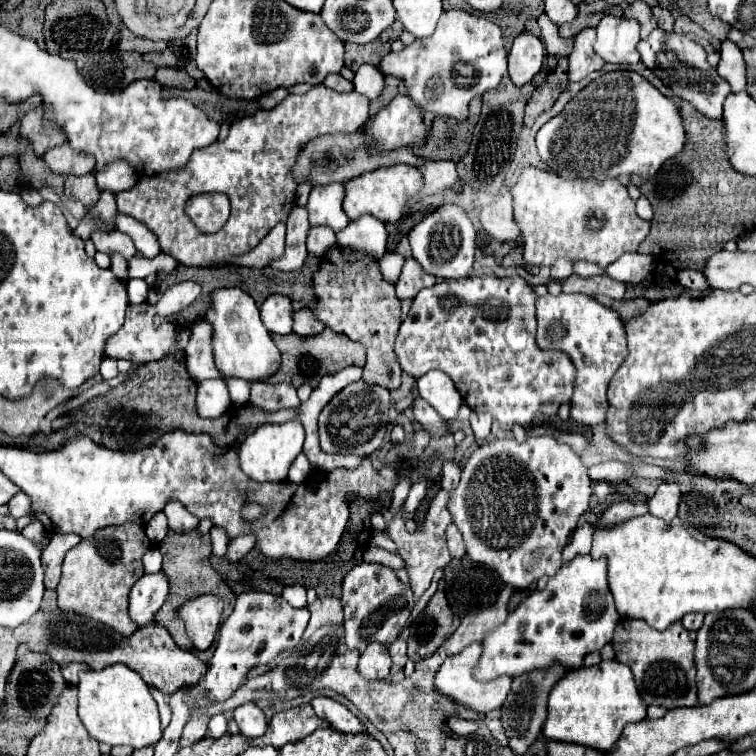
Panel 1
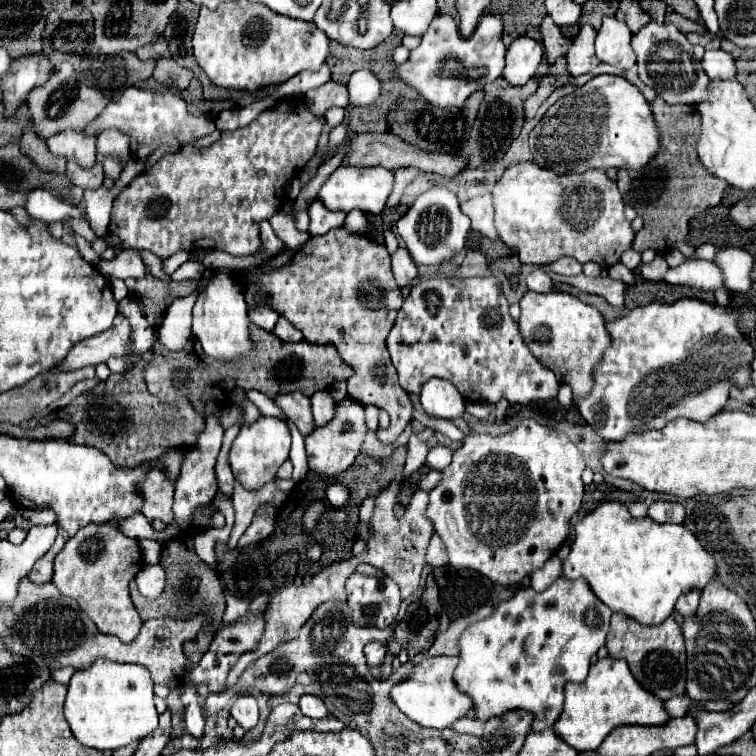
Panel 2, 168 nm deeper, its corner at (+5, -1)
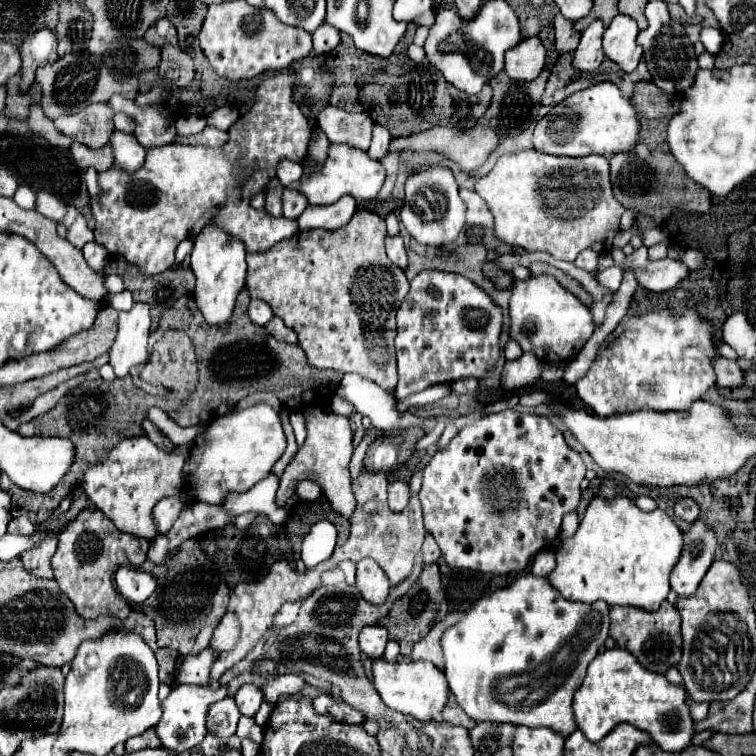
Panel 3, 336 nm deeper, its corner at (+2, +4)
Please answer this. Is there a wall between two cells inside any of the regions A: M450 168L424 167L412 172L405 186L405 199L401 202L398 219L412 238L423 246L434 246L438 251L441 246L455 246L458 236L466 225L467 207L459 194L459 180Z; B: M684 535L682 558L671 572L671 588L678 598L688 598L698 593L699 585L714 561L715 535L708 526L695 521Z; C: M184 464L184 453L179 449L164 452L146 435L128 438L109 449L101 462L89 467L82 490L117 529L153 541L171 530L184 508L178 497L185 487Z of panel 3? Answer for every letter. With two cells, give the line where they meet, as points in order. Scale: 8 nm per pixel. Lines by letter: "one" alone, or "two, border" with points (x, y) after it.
A: one
B: one
C: two, border (177, 497), (165, 497), (153, 507), (153, 518), (160, 533)

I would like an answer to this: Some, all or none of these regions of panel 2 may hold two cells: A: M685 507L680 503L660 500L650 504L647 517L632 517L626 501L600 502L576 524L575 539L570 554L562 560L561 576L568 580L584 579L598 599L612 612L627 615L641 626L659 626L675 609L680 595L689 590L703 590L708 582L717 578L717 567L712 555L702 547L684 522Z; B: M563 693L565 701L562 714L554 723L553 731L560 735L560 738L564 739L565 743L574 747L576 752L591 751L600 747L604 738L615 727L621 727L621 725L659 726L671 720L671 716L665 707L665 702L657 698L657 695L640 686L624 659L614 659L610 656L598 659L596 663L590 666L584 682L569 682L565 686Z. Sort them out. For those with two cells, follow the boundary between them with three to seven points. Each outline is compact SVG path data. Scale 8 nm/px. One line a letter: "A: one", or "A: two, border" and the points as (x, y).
A: two, border (647, 517), (651, 517), (656, 522), (682, 524)
B: one

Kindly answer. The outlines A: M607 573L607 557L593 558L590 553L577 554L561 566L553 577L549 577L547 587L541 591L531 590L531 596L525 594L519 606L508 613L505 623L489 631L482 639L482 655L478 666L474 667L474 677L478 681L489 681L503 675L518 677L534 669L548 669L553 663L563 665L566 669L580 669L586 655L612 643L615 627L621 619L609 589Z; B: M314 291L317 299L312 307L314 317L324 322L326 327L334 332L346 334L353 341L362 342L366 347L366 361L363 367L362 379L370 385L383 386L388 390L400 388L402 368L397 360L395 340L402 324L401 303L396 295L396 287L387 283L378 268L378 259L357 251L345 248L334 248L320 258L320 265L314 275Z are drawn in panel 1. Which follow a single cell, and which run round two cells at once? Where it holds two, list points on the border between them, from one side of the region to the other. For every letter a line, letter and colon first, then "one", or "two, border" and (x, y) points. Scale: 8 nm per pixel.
A: one
B: one

